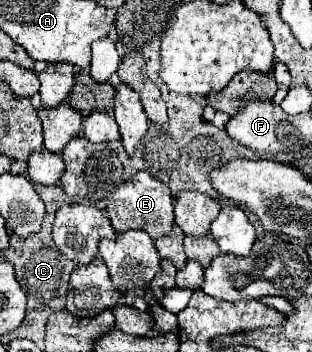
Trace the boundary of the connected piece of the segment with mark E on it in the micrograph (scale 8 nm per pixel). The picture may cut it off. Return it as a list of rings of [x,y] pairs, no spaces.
[[[147,171],[135,173],[129,181],[123,181],[111,195],[107,203],[107,213],[111,219],[111,225],[121,233],[125,229],[143,229],[153,239],[163,237],[171,231],[175,219],[173,219],[173,197],[165,183],[149,175]]]

